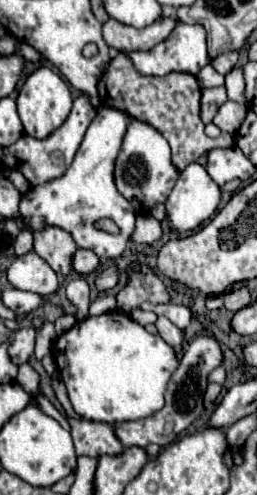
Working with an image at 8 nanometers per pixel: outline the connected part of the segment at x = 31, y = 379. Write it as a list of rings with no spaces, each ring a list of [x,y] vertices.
[[[24,363],[20,367],[20,373],[18,373],[18,379],[16,379],[24,391],[28,391],[30,395],[36,395],[40,385],[38,385],[38,373],[34,371],[34,367],[30,363]]]

